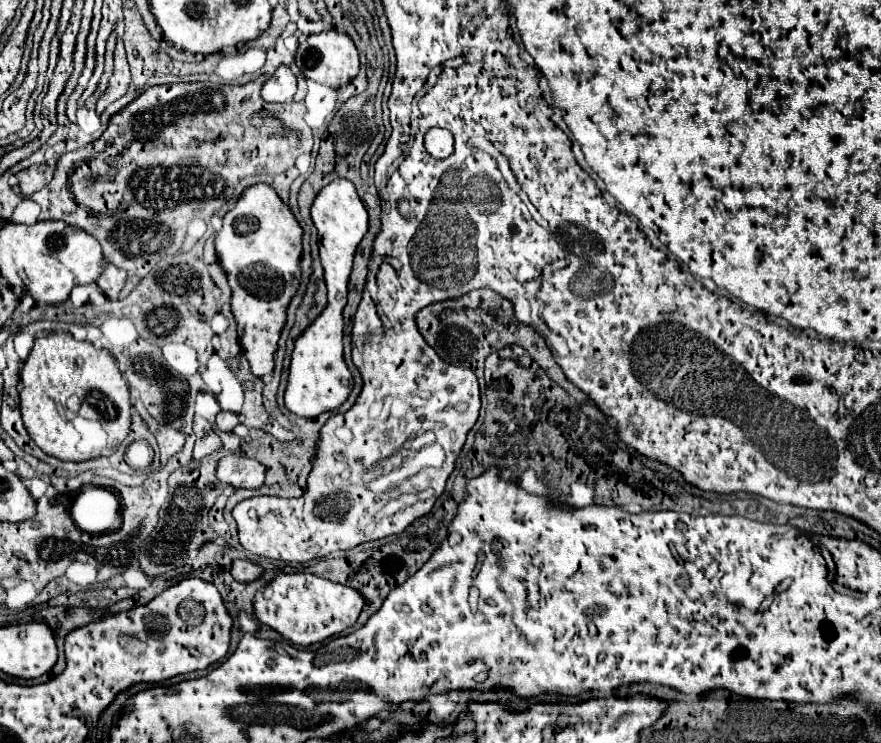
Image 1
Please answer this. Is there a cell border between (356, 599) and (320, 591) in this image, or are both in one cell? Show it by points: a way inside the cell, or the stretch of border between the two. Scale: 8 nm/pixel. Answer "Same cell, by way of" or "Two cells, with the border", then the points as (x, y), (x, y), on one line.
Same cell, by way of (351, 601)

